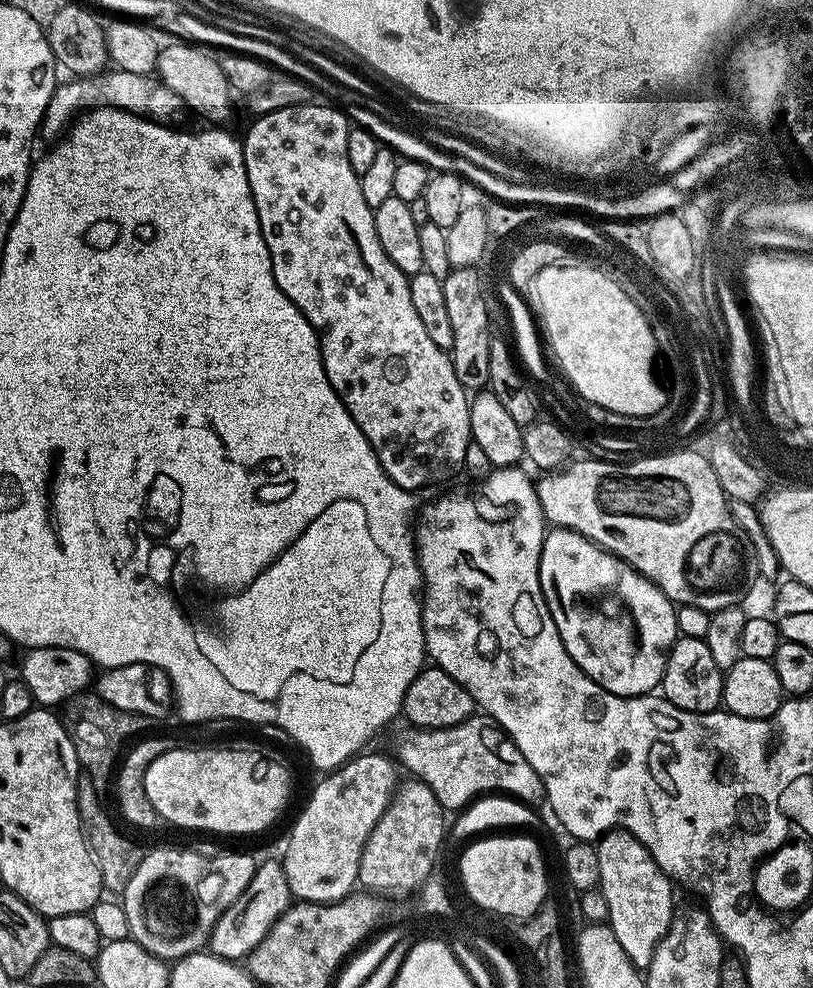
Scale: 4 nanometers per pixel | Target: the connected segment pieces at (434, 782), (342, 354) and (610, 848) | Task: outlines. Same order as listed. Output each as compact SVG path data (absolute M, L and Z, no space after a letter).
M474 714L458 726L413 731L413 736L400 748L398 760L413 772L419 783L434 790L434 798L445 810L464 810L485 794L507 794L529 806L545 799L542 778L522 758L503 728L484 714Z
M307 102L298 105L288 105L282 109L265 111L255 117L256 121L248 128L248 133L242 136L244 146L244 161L246 174L250 178L250 190L254 198L254 206L258 210L258 222L262 226L262 238L266 238L266 250L270 250L270 262L274 270L274 282L298 306L298 310L312 324L320 337L320 353L324 359L326 378L330 386L342 398L346 410L350 410L350 418L358 422L362 434L370 442L376 452L382 470L398 486L409 490L424 488L427 484L440 484L448 480L457 471L463 469L466 450L472 445L472 431L470 430L469 393L465 392L462 382L458 382L458 374L454 374L451 355L445 349L434 346L433 340L426 335L418 313L414 311L410 299L409 277L404 275L390 258L386 258L386 250L382 250L382 242L378 242L378 230L374 230L374 210L366 206L366 198L362 198L362 186L354 166L350 166L350 158L346 156L346 138L350 127L350 120L336 108L328 104Z
M619 826L604 833L596 844L598 870L600 871L599 891L604 893L610 905L609 927L614 930L614 938L626 950L626 958L635 968L646 970L650 966L656 948L668 933L678 905L672 897L673 881L654 862L650 850Z

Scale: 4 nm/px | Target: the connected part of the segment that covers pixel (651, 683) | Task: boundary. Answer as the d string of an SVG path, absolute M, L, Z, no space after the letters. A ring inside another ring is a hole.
M553 527L544 537L542 554L540 555L540 585L542 594L548 603L550 614L554 618L554 626L558 626L558 634L574 662L587 674L591 680L598 682L610 694L619 696L646 696L655 693L661 687L664 678L664 667L668 661L668 652L672 644L677 640L676 630L676 608L665 592L660 589L660 585L653 584L646 577L640 575L636 569L632 568L624 560L620 560L613 552L607 552L600 545L595 544L593 540L588 540L580 532L575 532L569 528Z

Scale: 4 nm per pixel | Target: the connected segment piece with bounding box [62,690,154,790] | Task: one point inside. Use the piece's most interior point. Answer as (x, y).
(98, 731)

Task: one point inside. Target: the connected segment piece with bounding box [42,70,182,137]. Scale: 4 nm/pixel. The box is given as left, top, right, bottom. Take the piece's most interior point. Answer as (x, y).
(147, 96)

